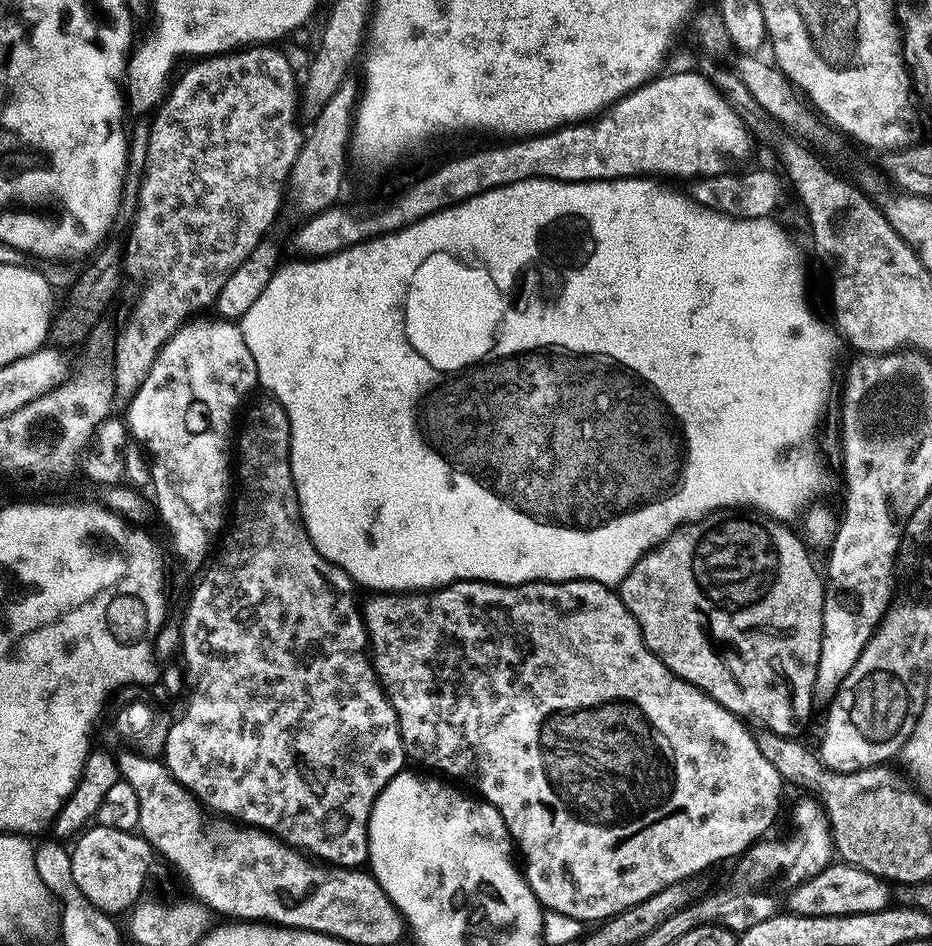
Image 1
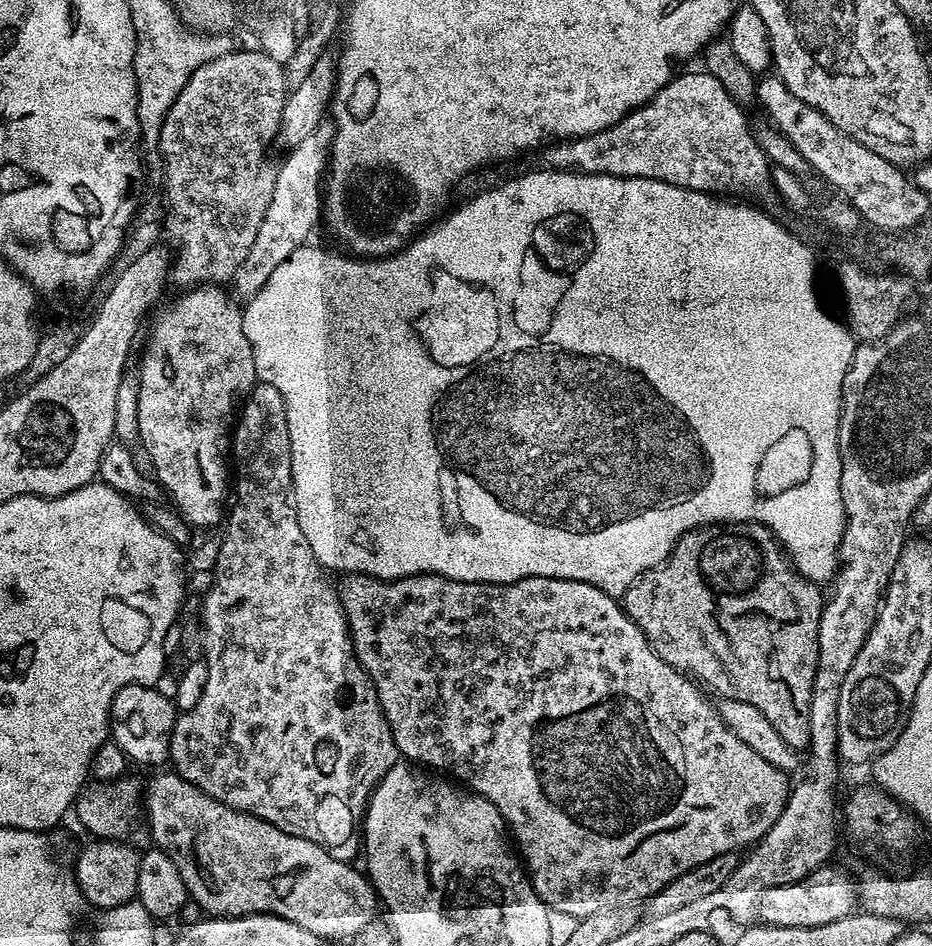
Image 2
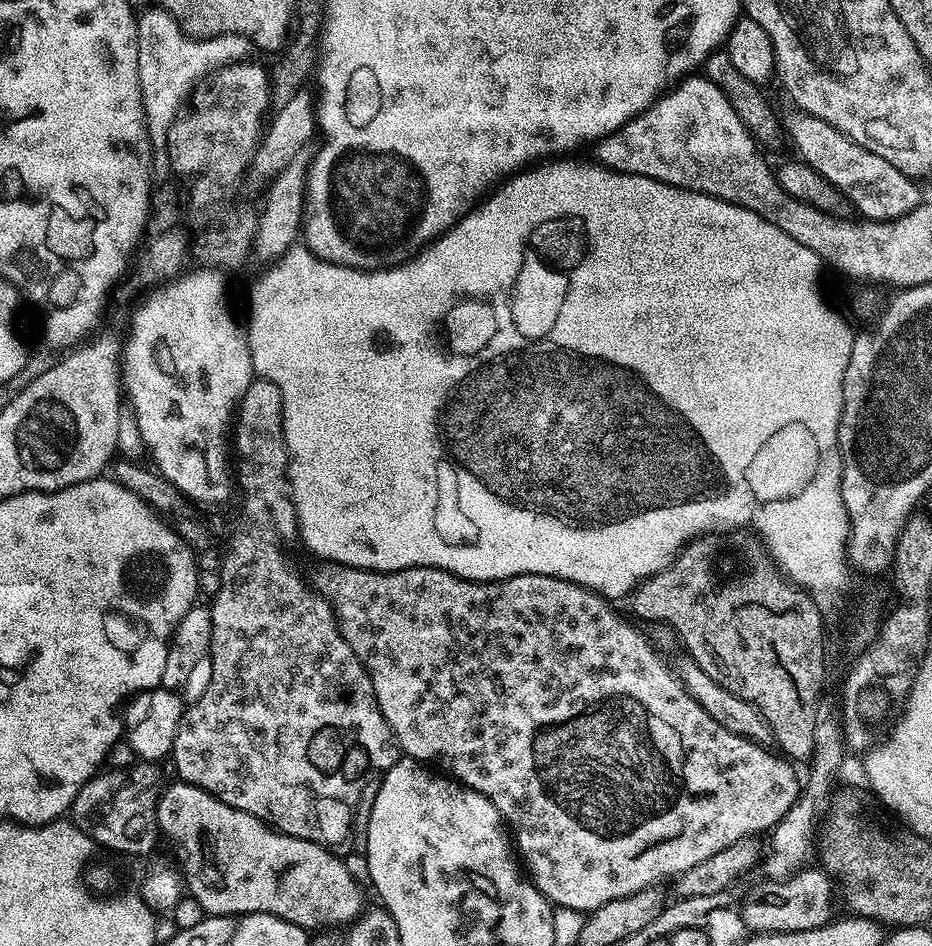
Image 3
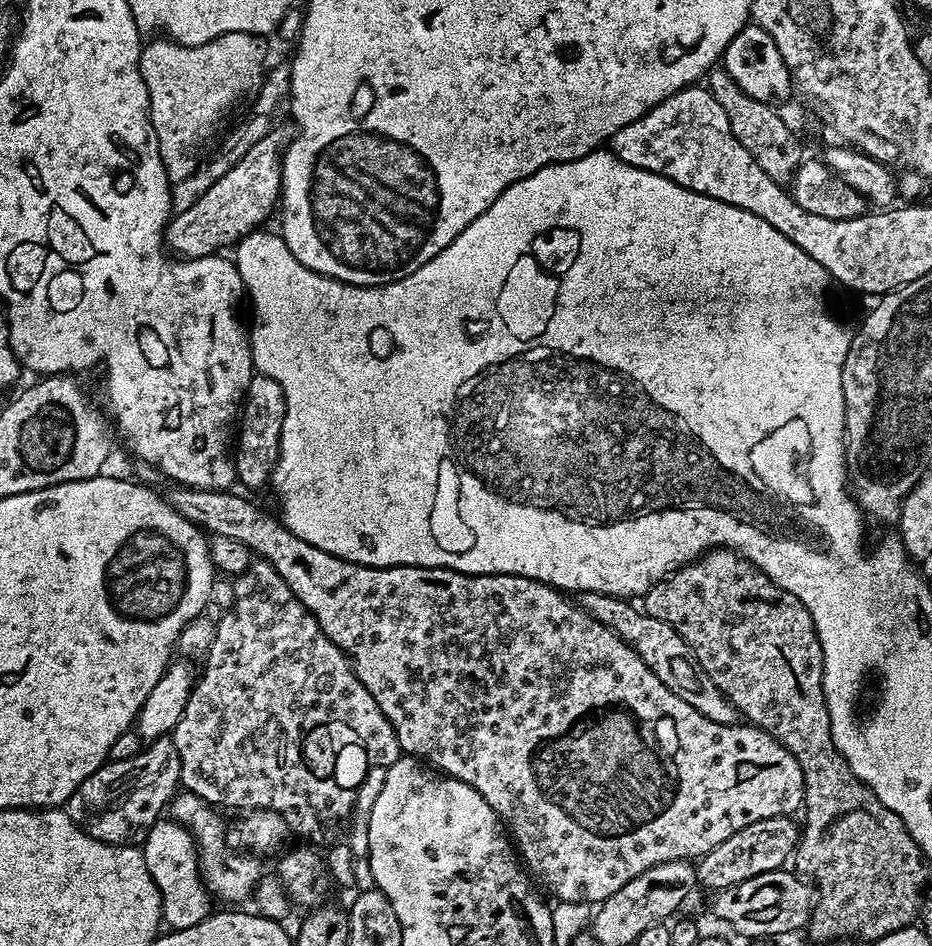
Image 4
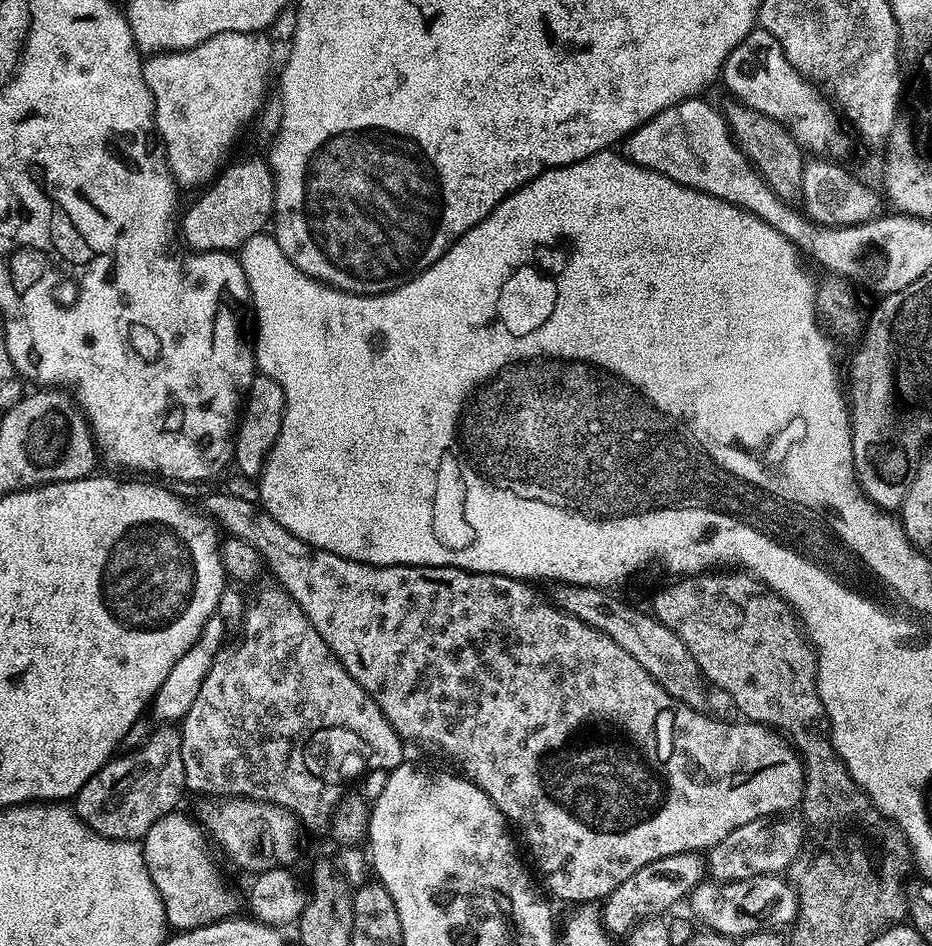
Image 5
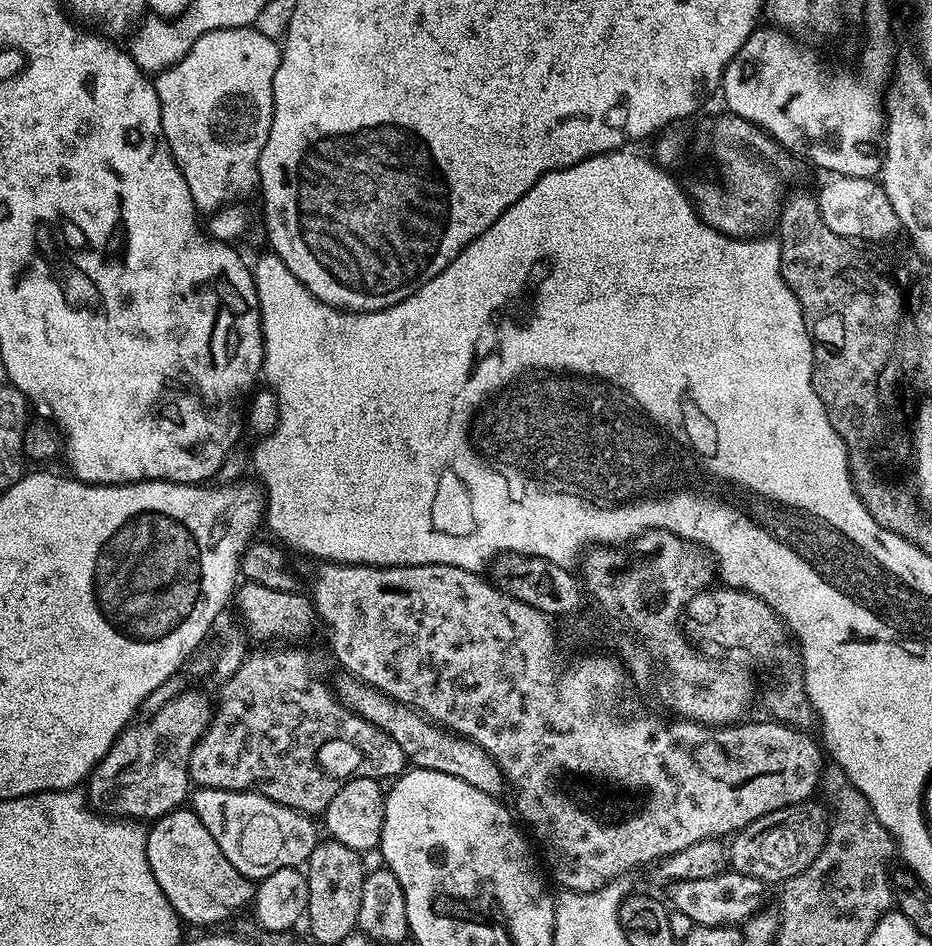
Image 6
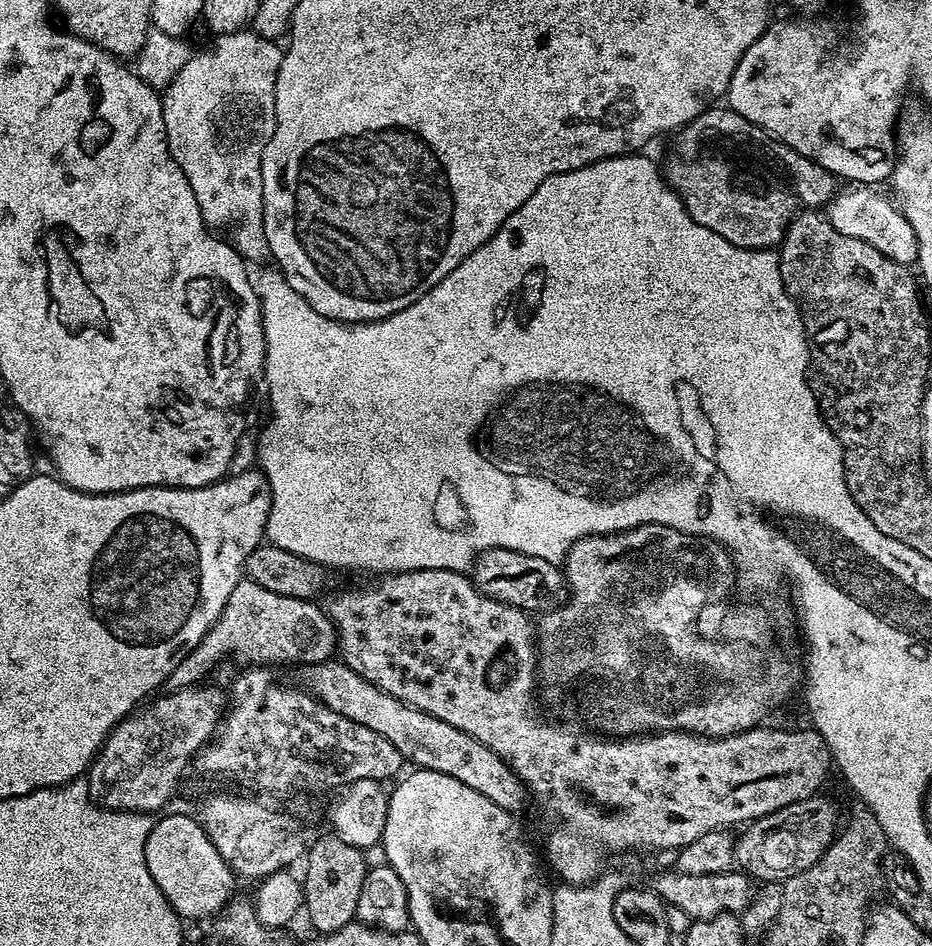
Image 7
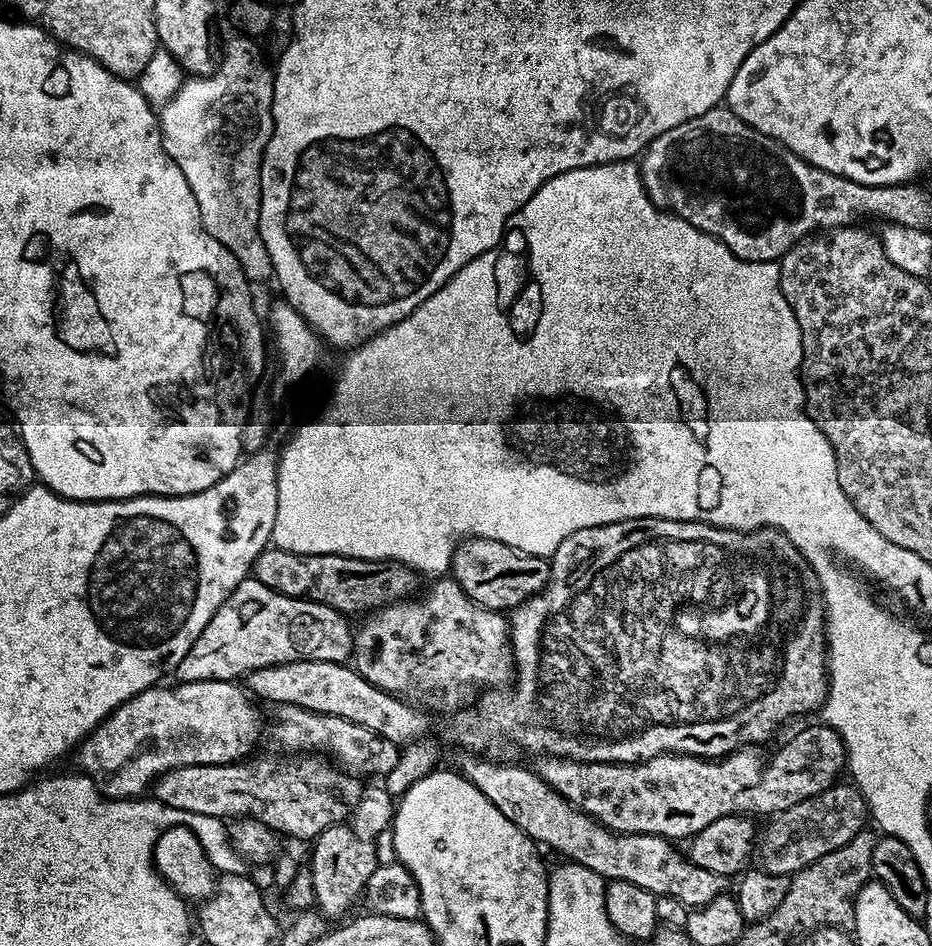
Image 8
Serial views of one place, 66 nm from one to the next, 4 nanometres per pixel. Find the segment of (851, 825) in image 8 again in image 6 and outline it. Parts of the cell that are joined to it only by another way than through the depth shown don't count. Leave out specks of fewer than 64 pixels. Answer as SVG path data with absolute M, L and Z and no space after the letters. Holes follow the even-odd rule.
M812 803L772 811L735 833L726 844L727 867L738 874L758 878L765 884L783 883L804 870L824 848L827 836L825 823L820 820L821 807Z

